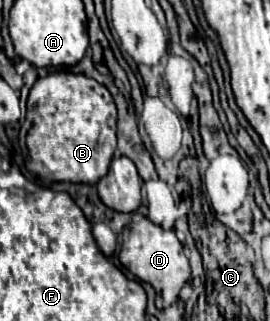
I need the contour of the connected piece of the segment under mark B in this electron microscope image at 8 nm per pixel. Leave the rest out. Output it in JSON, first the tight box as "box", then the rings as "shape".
{"box":[19,71,117,185],"shape":[[[55,71],[43,79],[37,79],[29,91],[27,99],[27,119],[19,133],[19,145],[29,173],[49,179],[49,181],[69,181],[97,185],[101,177],[107,175],[113,153],[117,149],[117,107],[111,93],[99,85],[95,79],[85,75]]]}

